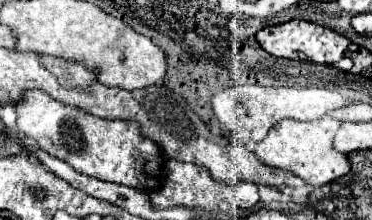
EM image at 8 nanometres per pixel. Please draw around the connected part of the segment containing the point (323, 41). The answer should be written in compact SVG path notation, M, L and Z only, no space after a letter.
M289 20L289 22L277 24L277 26L263 28L261 32L257 32L257 42L273 56L295 60L297 54L303 54L307 60L319 62L319 64L335 64L337 60L347 56L347 44L351 44L347 38L339 36L331 28L313 24L307 20Z

